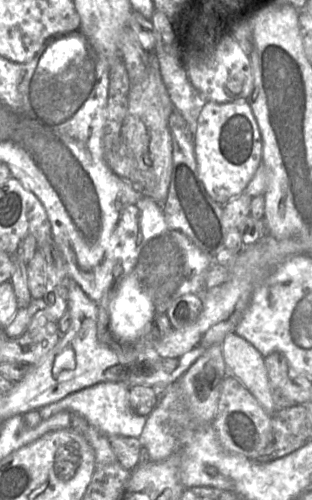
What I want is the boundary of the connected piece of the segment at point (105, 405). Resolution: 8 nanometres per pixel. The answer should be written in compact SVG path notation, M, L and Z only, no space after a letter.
M101 382L77 391L63 400L38 410L42 420L66 411L83 416L89 424L97 428L108 438L115 435L140 438L146 425L147 417L137 414L130 404L130 388L120 382Z

